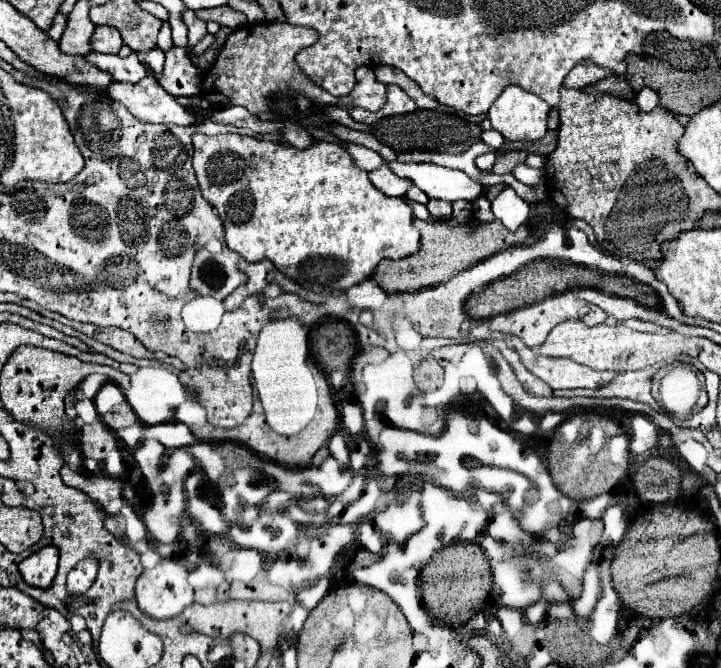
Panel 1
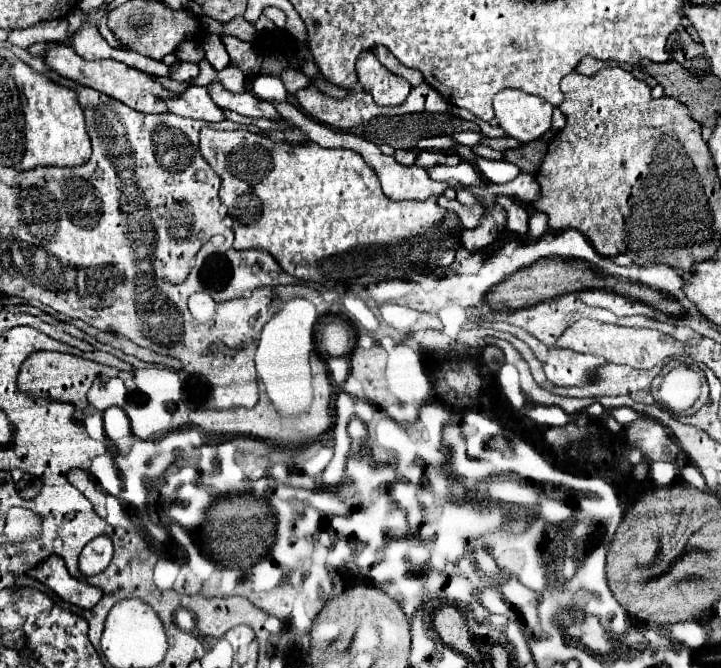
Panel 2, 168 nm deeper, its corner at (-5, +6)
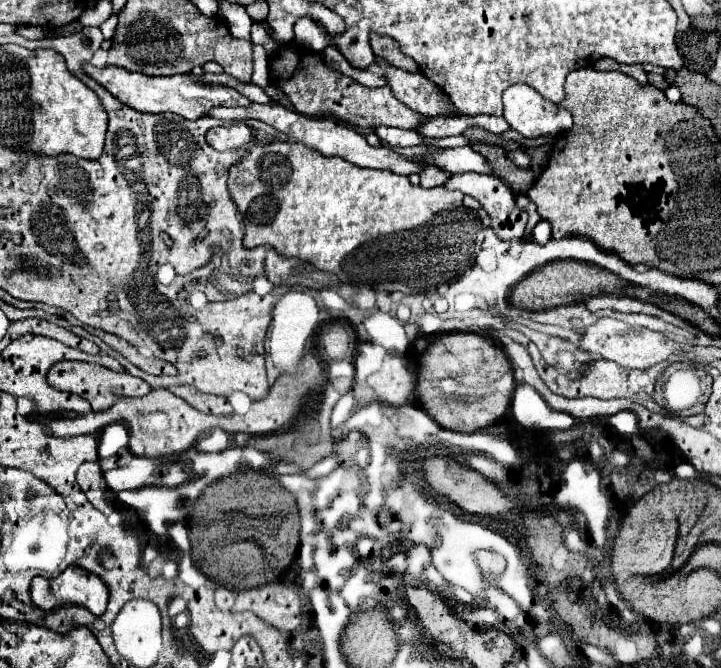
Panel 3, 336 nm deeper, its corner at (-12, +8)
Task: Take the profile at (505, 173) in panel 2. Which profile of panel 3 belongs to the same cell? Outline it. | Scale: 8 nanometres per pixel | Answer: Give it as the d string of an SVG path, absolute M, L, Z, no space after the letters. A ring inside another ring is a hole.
M470 146L462 148L444 148L432 156L426 158L428 164L434 164L450 174L460 174L460 172L482 172L482 174L494 174L492 164L488 162L486 156L474 152Z

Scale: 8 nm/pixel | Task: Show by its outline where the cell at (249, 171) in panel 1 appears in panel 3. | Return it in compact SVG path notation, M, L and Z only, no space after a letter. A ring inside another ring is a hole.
M246 124L212 128L206 134L206 140L218 152L246 148L244 160L236 162L228 172L228 192L246 226L244 248L270 246L280 256L300 258L322 272L336 274L340 282L356 286L364 282L364 286L370 288L414 294L460 278L466 268L470 268L470 260L474 264L484 242L484 226L476 210L466 210L462 204L464 194L458 190L412 186L408 176L392 170L360 168L340 156L322 156L296 142L258 142L252 128Z

